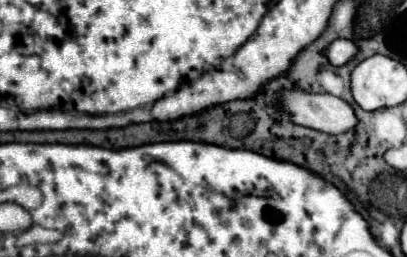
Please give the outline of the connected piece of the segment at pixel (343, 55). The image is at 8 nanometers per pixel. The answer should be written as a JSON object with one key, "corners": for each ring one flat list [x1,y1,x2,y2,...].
{"corners":[[333,40,325,48,325,56,327,56,329,64,333,64,333,66,343,66,355,54,357,54,357,46,353,42,349,42,349,40]]}

